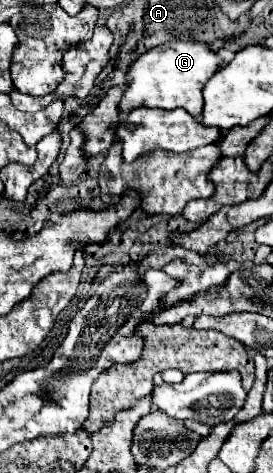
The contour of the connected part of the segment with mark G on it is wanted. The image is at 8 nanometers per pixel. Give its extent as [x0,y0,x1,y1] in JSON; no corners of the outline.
[118,42,220,118]

